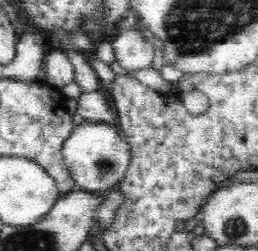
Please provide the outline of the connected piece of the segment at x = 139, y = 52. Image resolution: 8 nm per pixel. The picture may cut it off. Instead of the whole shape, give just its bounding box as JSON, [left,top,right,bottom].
[112,30,155,73]

